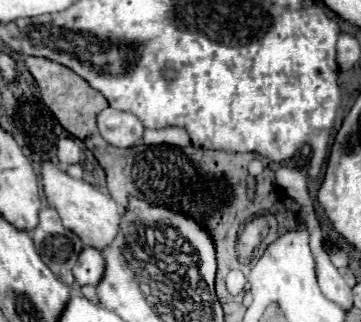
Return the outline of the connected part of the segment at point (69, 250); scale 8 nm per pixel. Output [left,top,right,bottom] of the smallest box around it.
[30,207,82,285]

